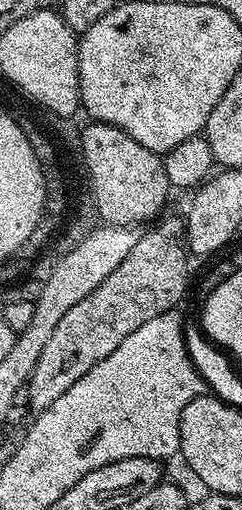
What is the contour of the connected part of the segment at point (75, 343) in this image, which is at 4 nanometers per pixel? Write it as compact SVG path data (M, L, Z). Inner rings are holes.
M181 219L161 220L153 225L154 232L143 231L140 242L136 242L128 258L124 258L84 302L76 302L76 306L67 310L56 325L26 386L29 407L34 408L33 411L46 409L69 386L80 382L96 362L104 362L104 358L108 358L132 330L144 326L148 318L179 307L186 292L188 249L184 243L184 224Z

